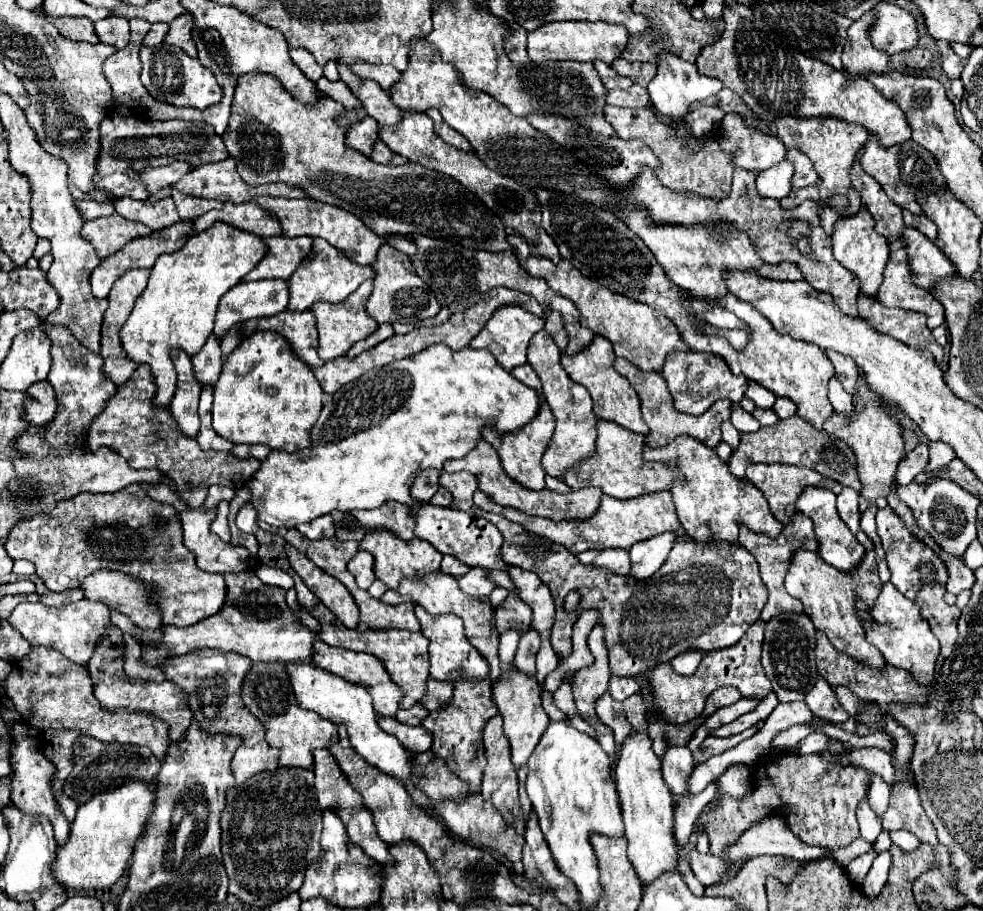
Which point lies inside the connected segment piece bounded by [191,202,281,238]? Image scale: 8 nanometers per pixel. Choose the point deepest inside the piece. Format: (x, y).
(248, 216)

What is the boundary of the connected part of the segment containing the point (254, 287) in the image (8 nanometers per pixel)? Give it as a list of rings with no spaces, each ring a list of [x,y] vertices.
[[[259,280],[259,282],[239,282],[219,302],[215,316],[215,334],[221,338],[233,324],[275,316],[283,312],[289,304],[287,280]]]

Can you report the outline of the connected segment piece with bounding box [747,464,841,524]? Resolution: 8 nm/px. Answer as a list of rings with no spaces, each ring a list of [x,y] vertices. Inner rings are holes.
[[[751,464],[747,468],[747,480],[753,482],[767,498],[769,502],[769,508],[773,512],[773,516],[787,524],[791,522],[791,518],[795,516],[795,502],[797,498],[801,496],[801,492],[807,488],[807,486],[815,486],[815,488],[827,488],[835,494],[841,492],[841,484],[837,480],[831,480],[831,478],[825,478],[823,474],[811,470],[811,468],[799,468],[799,466],[785,466],[785,464]]]

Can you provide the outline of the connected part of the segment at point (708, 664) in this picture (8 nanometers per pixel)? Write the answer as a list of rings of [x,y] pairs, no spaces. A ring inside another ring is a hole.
[[[763,620],[755,622],[747,630],[743,640],[739,640],[739,644],[705,654],[693,676],[679,676],[673,672],[673,668],[669,664],[661,664],[653,672],[649,672],[647,678],[655,690],[655,706],[659,708],[663,720],[671,722],[671,724],[685,724],[685,722],[697,718],[703,712],[707,696],[719,686],[735,686],[747,698],[761,700],[763,696],[767,696],[771,692],[771,682],[767,680],[763,666],[761,666],[763,632],[765,632],[765,622]]]

